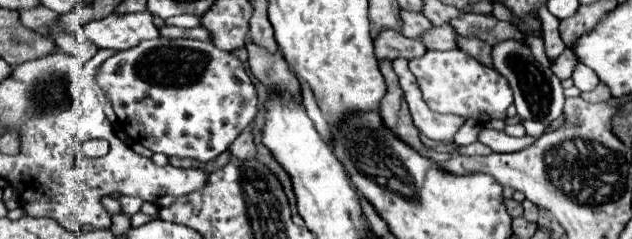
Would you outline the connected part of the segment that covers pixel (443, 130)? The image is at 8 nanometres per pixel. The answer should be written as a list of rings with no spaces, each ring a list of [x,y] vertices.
[[[397,58],[393,62],[393,70],[399,76],[399,84],[405,92],[405,100],[409,104],[417,130],[435,142],[453,142],[457,130],[465,124],[465,120],[457,118],[455,114],[437,114],[429,110],[429,106],[425,106],[421,98],[421,90],[417,86],[417,78],[413,78],[407,60]]]

